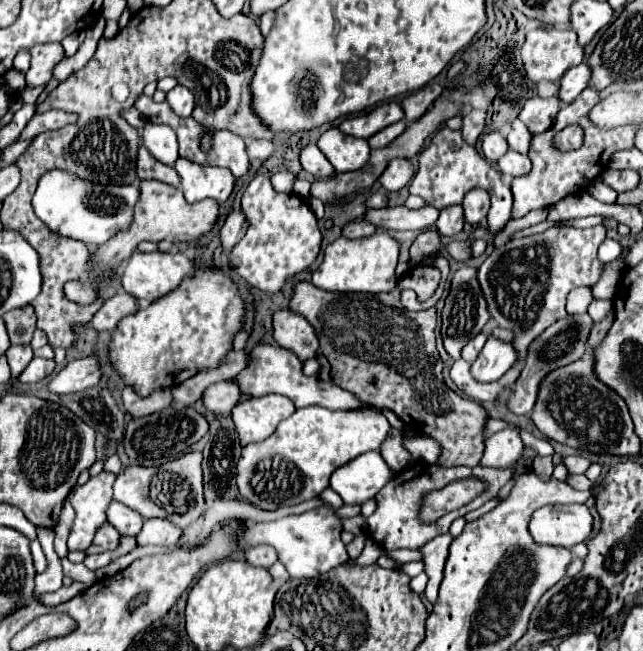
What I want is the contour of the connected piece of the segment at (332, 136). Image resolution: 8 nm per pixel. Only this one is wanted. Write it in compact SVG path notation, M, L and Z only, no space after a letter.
M339 128L327 130L319 138L317 146L327 156L327 160L335 166L337 172L359 170L369 160L369 144L367 144L367 140L347 136L343 132L339 132Z

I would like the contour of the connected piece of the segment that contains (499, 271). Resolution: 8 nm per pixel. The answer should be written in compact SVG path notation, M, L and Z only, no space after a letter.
M601 224L585 228L585 230L555 226L543 234L535 234L535 236L521 238L521 240L511 240L503 246L495 248L489 254L489 258L481 264L477 278L479 278L479 284L485 292L489 312L497 324L513 324L513 328L511 328L515 332L513 346L519 352L519 362L525 360L527 346L535 340L535 336L539 336L547 326L551 326L559 318L567 316L567 312L565 312L567 294L579 286L593 286L599 280L603 264L599 262L597 251L605 238L606 229Z

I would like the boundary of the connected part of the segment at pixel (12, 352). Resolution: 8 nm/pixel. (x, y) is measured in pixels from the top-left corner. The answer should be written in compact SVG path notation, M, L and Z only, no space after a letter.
M11 346L5 356L9 360L13 378L17 378L25 370L25 366L33 360L33 350L31 350L31 346Z

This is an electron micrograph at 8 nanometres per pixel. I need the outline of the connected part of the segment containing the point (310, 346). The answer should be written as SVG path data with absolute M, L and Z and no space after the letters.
M279 310L273 314L273 338L281 348L291 350L301 362L315 356L319 342L313 326L291 310Z

